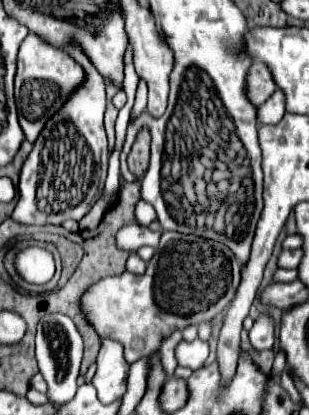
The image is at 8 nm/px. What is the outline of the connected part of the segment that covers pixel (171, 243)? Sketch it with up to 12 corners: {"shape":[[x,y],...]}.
{"shape":[[163,232],[143,276],[97,280],[81,314],[125,360],[223,312],[221,242]]}

